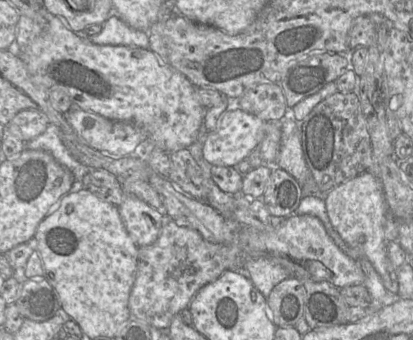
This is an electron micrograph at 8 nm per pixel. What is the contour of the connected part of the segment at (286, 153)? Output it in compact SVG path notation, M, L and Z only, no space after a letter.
M286 120L281 124L281 140L276 165L302 185L310 176L301 148L302 121Z

